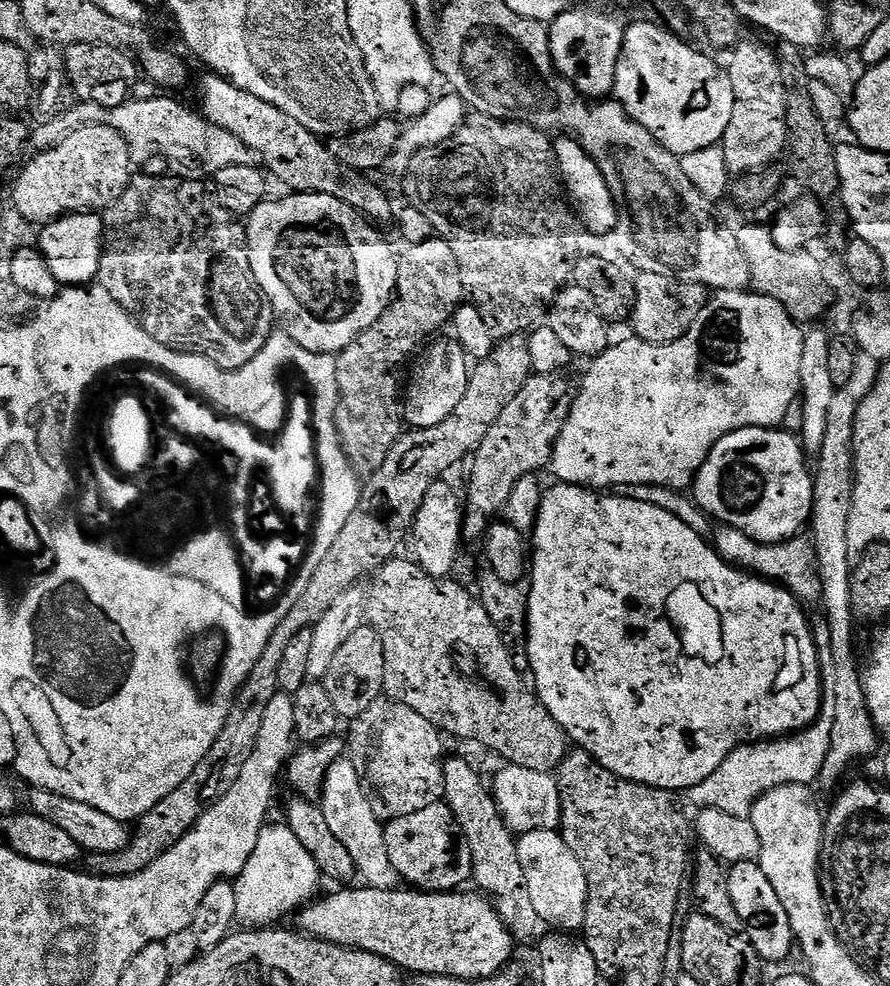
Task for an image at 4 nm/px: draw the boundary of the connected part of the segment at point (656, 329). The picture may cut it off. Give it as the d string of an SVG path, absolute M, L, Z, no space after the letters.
M643 273L636 280L636 305L630 327L639 339L651 344L669 344L690 331L709 299L709 289L697 284L683 284L662 274Z

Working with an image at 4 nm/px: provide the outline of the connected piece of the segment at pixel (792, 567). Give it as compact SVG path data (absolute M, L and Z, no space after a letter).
M721 525L713 531L712 542L716 551L728 563L766 580L785 584L788 591L805 605L818 606L823 603L824 582L820 574L820 562L815 545L809 537L799 536L782 543L766 544L742 534L737 528Z

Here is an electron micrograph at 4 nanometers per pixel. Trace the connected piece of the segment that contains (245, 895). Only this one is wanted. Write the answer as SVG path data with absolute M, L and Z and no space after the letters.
M287 823L265 825L246 868L233 881L237 903L236 919L248 928L273 925L277 923L276 920L290 913L293 915L311 903L319 895L320 880L322 881L320 867Z

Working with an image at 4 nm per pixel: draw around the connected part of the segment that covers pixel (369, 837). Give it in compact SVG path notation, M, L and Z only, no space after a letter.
M341 758L330 766L324 783L324 794L318 803L324 809L326 822L329 823L334 838L338 838L338 842L350 850L350 858L354 858L356 871L360 878L364 878L363 883L370 888L392 890L401 883L401 878L394 866L390 866L390 854L386 854L384 841L384 824L376 817L376 812L372 809L373 801L370 796L368 801L367 795L369 793L359 770L351 759Z

